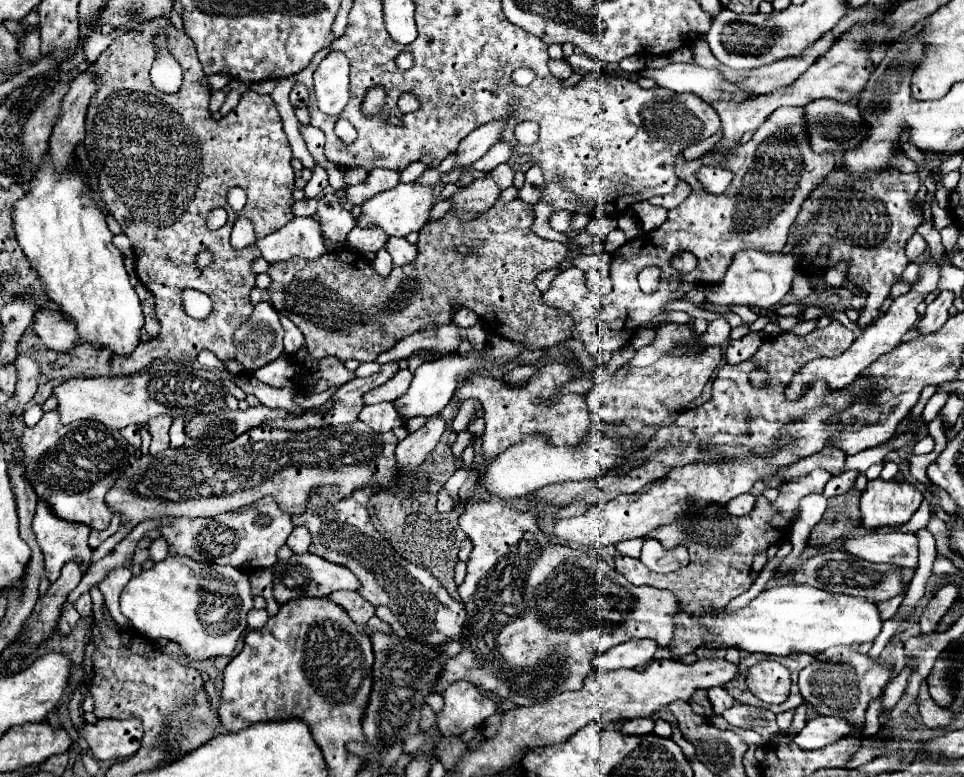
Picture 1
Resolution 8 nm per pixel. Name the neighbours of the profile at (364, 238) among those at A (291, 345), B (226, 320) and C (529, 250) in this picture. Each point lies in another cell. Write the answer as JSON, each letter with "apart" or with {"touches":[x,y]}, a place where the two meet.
{"A":"apart","B":"apart","C":{"touches":[357,250]}}

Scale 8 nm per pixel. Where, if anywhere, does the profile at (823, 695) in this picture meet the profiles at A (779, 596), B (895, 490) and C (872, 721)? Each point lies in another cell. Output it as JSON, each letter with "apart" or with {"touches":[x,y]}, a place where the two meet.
{"A":{"touches":[834,647]},"B":"apart","C":{"touches":[866,711]}}

